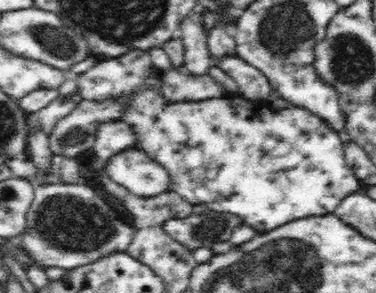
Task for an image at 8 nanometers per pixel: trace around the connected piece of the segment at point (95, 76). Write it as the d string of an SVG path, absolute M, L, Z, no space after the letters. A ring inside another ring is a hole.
M133 49L127 54L99 59L77 76L78 94L85 100L104 101L117 97L131 97L131 111L124 113L121 120L133 126L137 145L141 151L159 161L171 177L168 190L173 191L192 205L206 204L208 210L233 213L244 224L262 233L277 228L287 221L333 213L348 194L358 191L360 182L353 169L347 165L343 153L343 141L324 122L301 107L288 106L273 110L261 108L255 102L241 96L223 95L200 101L187 102L187 106L166 107L169 103L161 94L161 85L151 77L151 57L148 51Z

